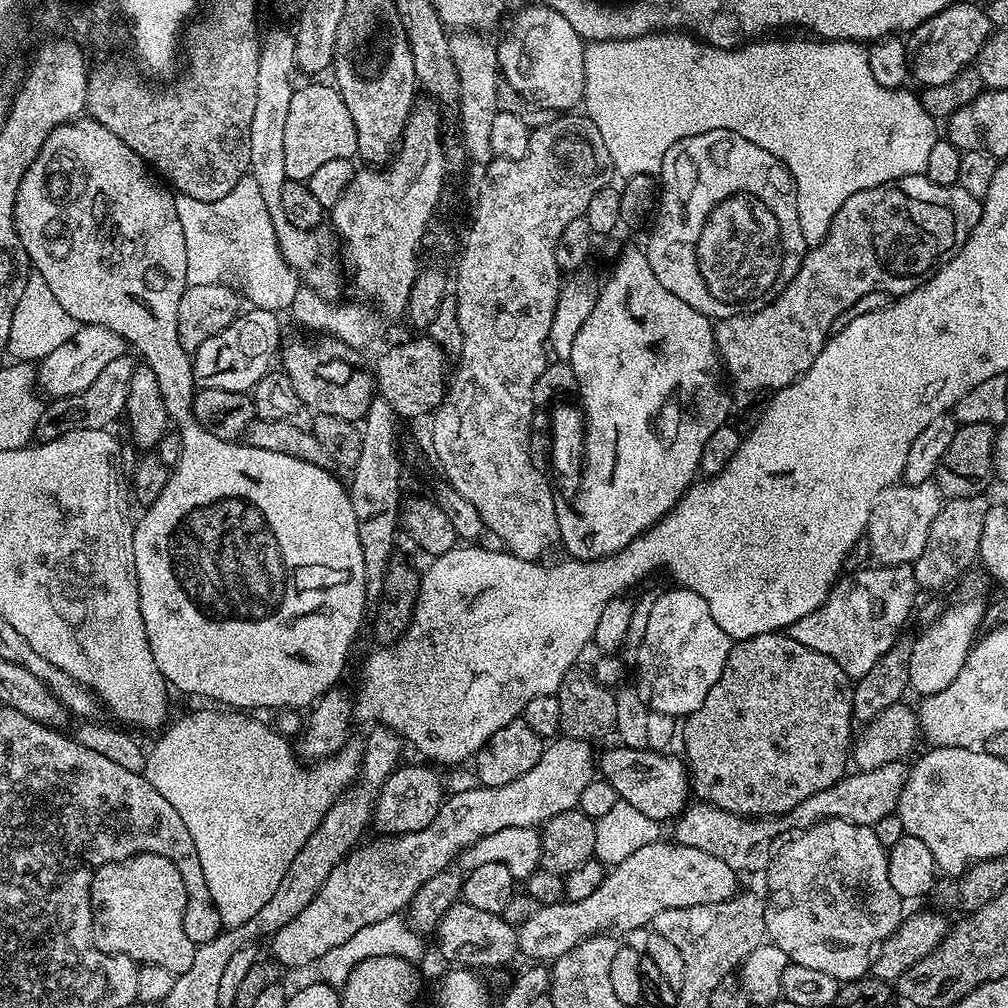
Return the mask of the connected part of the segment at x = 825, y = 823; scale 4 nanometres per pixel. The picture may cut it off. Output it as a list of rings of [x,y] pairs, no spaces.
[[[823,820],[787,844],[766,870],[768,896],[764,906],[767,939],[788,955],[791,963],[822,970],[841,982],[869,975],[874,949],[904,921],[905,901],[890,886],[888,854],[871,826],[849,820]]]

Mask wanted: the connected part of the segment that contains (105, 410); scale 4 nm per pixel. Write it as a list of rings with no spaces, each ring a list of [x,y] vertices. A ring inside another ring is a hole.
[[[125,354],[114,358],[98,378],[86,390],[78,394],[61,396],[43,405],[38,426],[36,427],[35,439],[43,442],[62,438],[62,434],[70,434],[74,430],[108,430],[123,415],[126,406],[126,394],[130,388],[130,374],[134,374],[137,366],[135,359],[131,360],[131,355]]]

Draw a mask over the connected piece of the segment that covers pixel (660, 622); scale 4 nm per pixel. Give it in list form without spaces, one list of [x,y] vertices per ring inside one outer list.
[[[672,586],[669,592],[652,600],[650,623],[646,626],[646,638],[640,640],[636,656],[636,692],[645,704],[645,709],[668,714],[675,718],[687,718],[691,712],[702,706],[706,694],[710,694],[710,686],[722,678],[722,666],[726,666],[726,658],[730,654],[734,641],[714,622],[714,614],[710,614],[710,606],[706,606],[706,598],[694,594],[694,590]]]

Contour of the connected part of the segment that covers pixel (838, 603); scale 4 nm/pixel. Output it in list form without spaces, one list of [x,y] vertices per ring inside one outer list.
[[[912,564],[858,568],[854,574],[841,575],[826,602],[818,606],[818,610],[806,614],[806,618],[798,618],[786,634],[794,638],[794,642],[802,642],[802,646],[810,646],[810,650],[818,650],[818,654],[826,654],[826,658],[834,658],[855,682],[901,639],[903,632],[900,631],[916,604],[916,595],[918,589]]]

